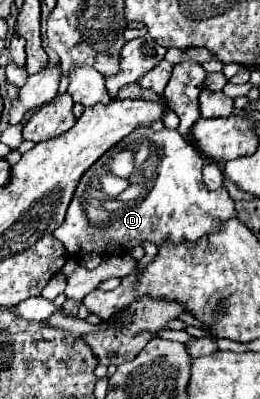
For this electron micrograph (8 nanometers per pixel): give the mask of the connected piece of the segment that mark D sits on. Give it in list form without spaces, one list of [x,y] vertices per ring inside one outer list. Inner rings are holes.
[[[139,126],[135,134],[125,136],[85,172],[67,208],[65,222],[53,232],[53,236],[59,238],[67,252],[75,258],[85,254],[125,254],[143,240],[157,246],[163,240],[171,240],[175,244],[197,242],[203,234],[213,232],[217,222],[237,216],[233,206],[235,202],[229,198],[225,188],[215,192],[207,190],[201,176],[203,166],[205,158],[193,150],[193,146],[189,146],[189,142],[185,142],[177,130],[163,128],[155,132]],[[125,150],[135,154],[135,170],[127,178],[129,186],[119,196],[111,198],[101,188],[101,176],[111,170],[113,156]]]

